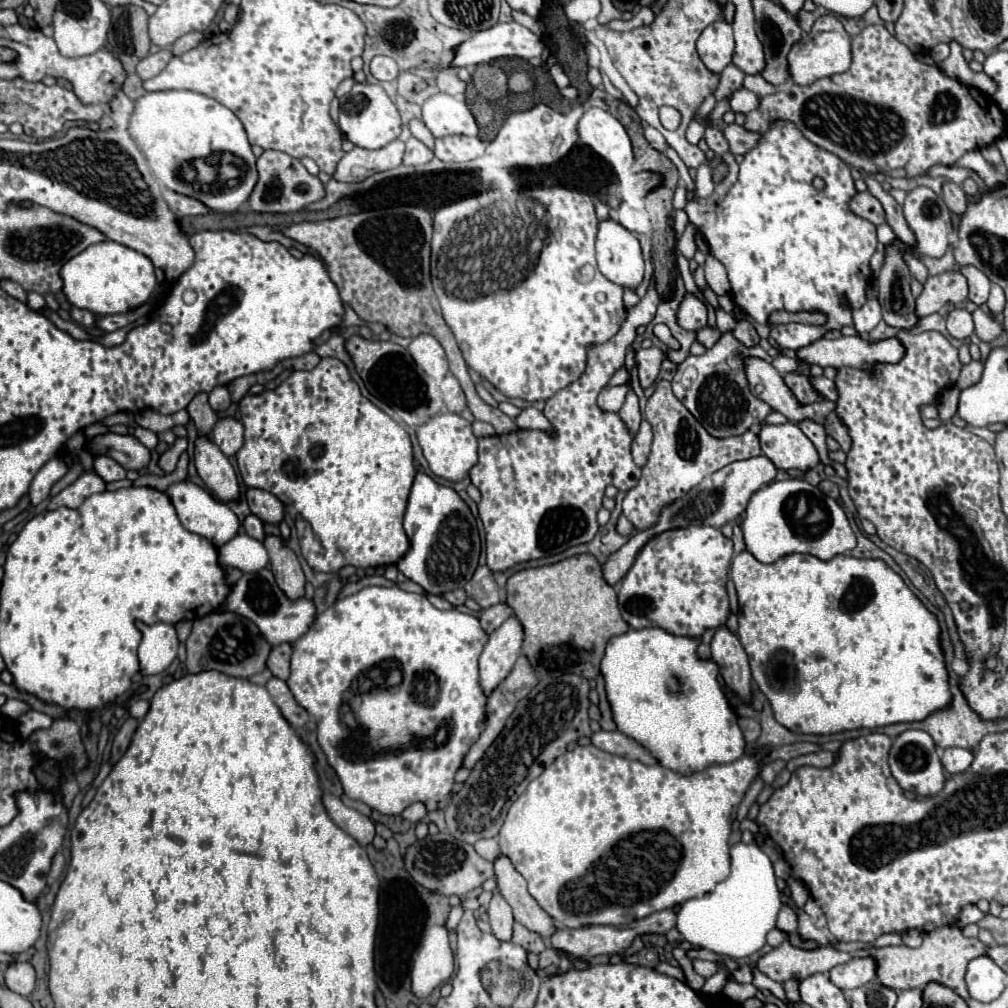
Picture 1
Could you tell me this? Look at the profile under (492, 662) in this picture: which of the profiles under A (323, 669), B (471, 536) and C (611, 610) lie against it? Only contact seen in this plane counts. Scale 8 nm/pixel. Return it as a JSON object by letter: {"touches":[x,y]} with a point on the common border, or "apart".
{"A":{"touches":[478,668]},"B":"apart","C":{"touches":[522,632]}}

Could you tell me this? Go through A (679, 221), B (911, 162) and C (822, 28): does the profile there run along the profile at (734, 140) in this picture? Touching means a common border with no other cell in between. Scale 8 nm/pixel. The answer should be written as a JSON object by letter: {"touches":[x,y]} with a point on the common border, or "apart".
{"A":"apart","B":{"touches":[750,130]},"C":"apart"}

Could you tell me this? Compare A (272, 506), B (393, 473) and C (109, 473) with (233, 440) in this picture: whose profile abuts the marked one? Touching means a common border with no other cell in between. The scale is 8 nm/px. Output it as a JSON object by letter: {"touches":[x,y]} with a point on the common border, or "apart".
{"A":"apart","B":{"touches":[243,434]},"C":"apart"}

